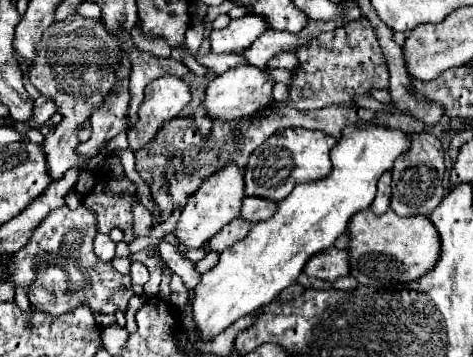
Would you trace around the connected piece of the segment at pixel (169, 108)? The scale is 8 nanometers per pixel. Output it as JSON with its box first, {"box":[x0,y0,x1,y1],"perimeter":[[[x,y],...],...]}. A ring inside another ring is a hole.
{"box":[127,75,189,150],"perimeter":[[[165,75],[149,83],[145,87],[145,101],[139,107],[139,123],[127,133],[129,148],[137,150],[147,144],[161,123],[177,117],[189,101],[189,85],[179,77]]]}

